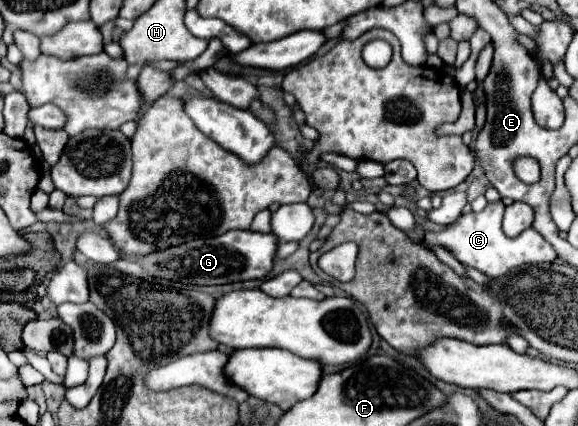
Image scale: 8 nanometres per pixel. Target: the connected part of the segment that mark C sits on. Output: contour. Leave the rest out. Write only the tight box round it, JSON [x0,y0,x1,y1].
[420,202,557,278]

